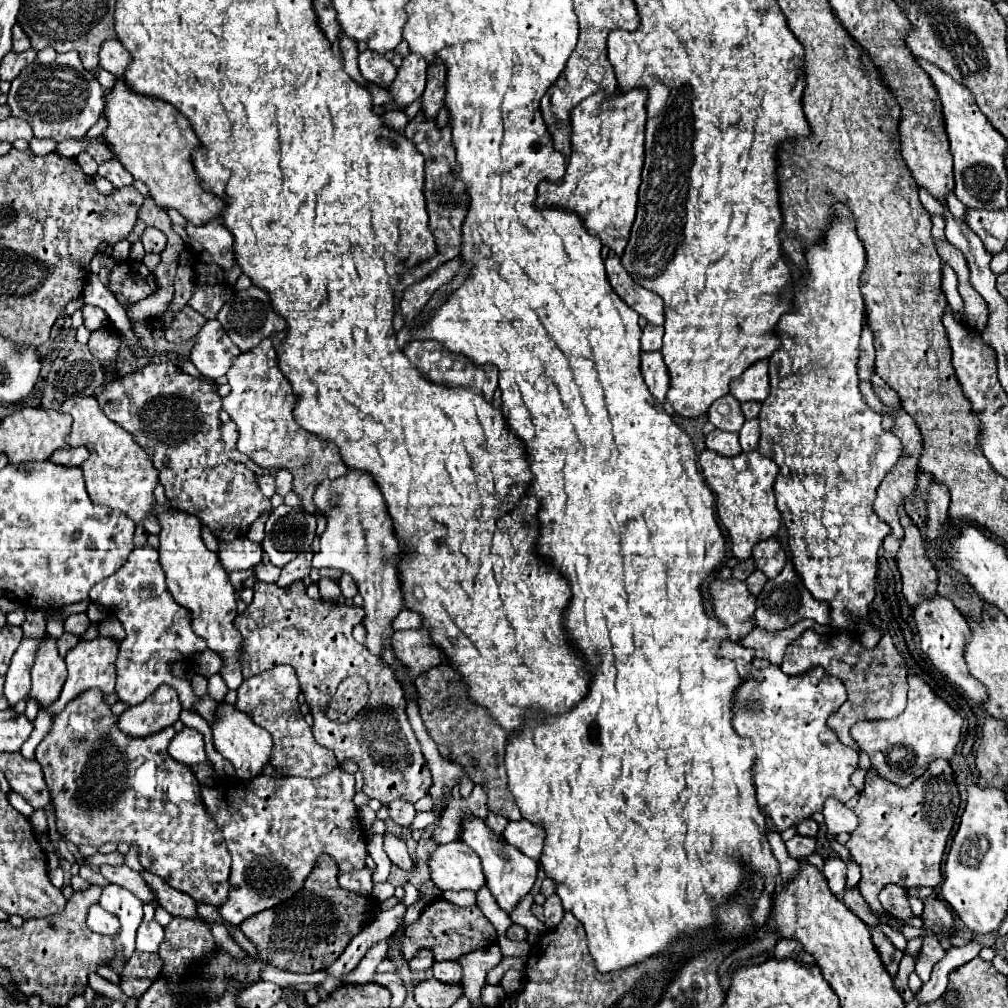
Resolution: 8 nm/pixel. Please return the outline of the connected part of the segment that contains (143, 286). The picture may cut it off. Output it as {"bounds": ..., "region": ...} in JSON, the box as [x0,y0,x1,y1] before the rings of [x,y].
{"bounds":[109,261,157,307],"region":[[[123,261],[113,269],[109,289],[119,299],[119,303],[127,307],[129,303],[149,297],[157,289],[157,283],[155,275],[143,263]]]}

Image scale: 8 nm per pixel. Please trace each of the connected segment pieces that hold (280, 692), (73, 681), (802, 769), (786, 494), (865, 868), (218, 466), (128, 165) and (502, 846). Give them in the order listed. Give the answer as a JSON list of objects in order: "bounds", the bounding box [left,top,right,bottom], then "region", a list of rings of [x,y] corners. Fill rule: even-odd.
[{"bounds":[235,665,337,777],"region":[[[279,665],[269,671],[263,671],[251,679],[245,679],[237,689],[237,703],[235,707],[243,713],[249,713],[257,725],[273,737],[273,751],[271,751],[271,765],[279,775],[299,775],[299,777],[321,777],[329,773],[337,759],[333,751],[315,743],[311,727],[305,723],[297,695],[301,693],[295,669],[291,665]]]},{"bounds":[41,637,117,715],"region":[[[95,637],[93,641],[79,641],[79,645],[75,649],[71,649],[65,657],[69,675],[67,675],[67,681],[65,681],[57,701],[53,701],[47,707],[41,707],[41,711],[49,713],[49,715],[57,715],[65,709],[65,705],[69,701],[79,697],[87,689],[99,689],[103,695],[113,693],[113,689],[115,689],[115,657],[117,657],[117,643],[109,637]]]},{"bounds":[719,643,857,831],"region":[[[723,643],[719,657],[733,659],[743,679],[733,703],[733,725],[753,725],[755,745],[755,787],[759,807],[775,821],[777,831],[785,831],[805,817],[823,811],[827,797],[849,801],[857,789],[849,777],[857,769],[855,749],[839,743],[839,737],[827,727],[827,719],[847,699],[841,679],[827,675],[821,667],[805,675],[785,675],[777,665],[755,669],[751,659],[743,657],[743,645]]]},{"bounds":[757,203,903,631],"region":[[[841,203],[833,211],[835,221],[825,233],[825,241],[805,251],[809,275],[795,285],[795,311],[785,313],[777,327],[781,347],[769,359],[771,393],[759,413],[761,439],[757,451],[779,463],[775,497],[789,531],[789,553],[795,571],[815,599],[831,605],[831,629],[847,631],[853,629],[851,617],[869,619],[867,607],[875,597],[877,549],[883,537],[889,535],[889,525],[873,511],[873,501],[879,483],[899,461],[903,445],[899,437],[881,427],[881,415],[867,407],[859,391],[857,361],[865,315],[859,283],[867,257],[855,235],[851,213]]]},{"bounds":[845,759,959,931],"region":[[[935,759],[927,771],[911,783],[911,787],[895,787],[881,775],[875,775],[875,771],[867,773],[865,789],[853,809],[861,823],[845,847],[861,865],[861,895],[869,901],[871,908],[887,919],[893,931],[901,931],[905,923],[899,923],[895,917],[885,913],[877,898],[881,887],[887,883],[895,883],[905,889],[937,887],[943,881],[941,859],[959,811],[959,801],[955,773],[945,759]]]},{"bounds":[97,363,271,543],"region":[[[147,363],[139,371],[113,379],[111,383],[103,385],[99,389],[97,401],[103,409],[103,413],[119,423],[125,431],[133,435],[133,439],[151,455],[153,465],[159,471],[159,481],[165,487],[165,495],[169,499],[169,505],[181,511],[187,511],[191,515],[197,515],[203,525],[211,529],[211,533],[225,543],[231,543],[231,539],[245,537],[249,527],[255,519],[261,515],[271,513],[271,501],[259,491],[259,485],[255,483],[257,475],[247,469],[243,463],[227,459],[227,453],[223,449],[221,441],[221,395],[217,393],[217,383],[209,383],[201,377],[193,377],[181,369],[177,369],[171,363]]]},{"bounds":[103,79,227,225],"region":[[[119,79],[117,85],[105,95],[103,113],[109,121],[103,133],[107,145],[127,171],[149,187],[151,197],[161,209],[175,209],[195,225],[209,223],[209,219],[221,219],[227,203],[215,193],[203,189],[193,167],[193,151],[199,149],[201,143],[193,133],[191,123],[171,103],[135,95],[123,79]]]},{"bounds":[459,815,539,915],"region":[[[475,815],[465,817],[465,821],[461,823],[461,835],[459,841],[469,845],[481,859],[483,865],[483,873],[485,873],[485,883],[491,891],[491,895],[495,897],[497,905],[511,915],[519,901],[531,891],[535,879],[537,879],[537,871],[539,871],[539,863],[527,855],[523,855],[517,847],[511,847],[505,839],[501,839],[501,835],[495,835],[495,831],[491,831],[485,823],[485,819],[479,819]]]}]

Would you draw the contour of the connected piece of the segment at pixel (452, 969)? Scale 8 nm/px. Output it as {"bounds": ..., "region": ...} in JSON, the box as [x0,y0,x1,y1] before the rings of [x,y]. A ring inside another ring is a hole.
{"bounds":[431,961,463,983],"region":[[[435,961],[431,971],[433,971],[433,977],[443,983],[459,983],[463,977],[463,967],[459,967],[457,961],[443,961],[443,963]]]}

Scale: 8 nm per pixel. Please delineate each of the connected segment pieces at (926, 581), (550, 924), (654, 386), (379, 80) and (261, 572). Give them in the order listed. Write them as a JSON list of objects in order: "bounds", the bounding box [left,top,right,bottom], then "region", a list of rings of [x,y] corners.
[{"bounds":[897,507,937,607],"region":[[[899,507],[899,517],[905,529],[905,537],[897,553],[897,567],[903,581],[903,597],[911,607],[917,607],[919,603],[923,603],[923,599],[931,599],[931,595],[937,595],[937,571],[927,557],[919,527],[913,525],[903,507]]]},{"bounds":[543,895,565,931],"region":[[[559,895],[547,897],[543,909],[545,909],[545,925],[547,925],[547,929],[551,931],[551,929],[557,927],[557,923],[563,919],[563,913],[565,913],[565,911],[563,911],[563,905],[559,903]]]},{"bounds":[641,351,669,403],"region":[[[659,351],[641,353],[641,373],[643,373],[643,379],[645,379],[651,395],[659,403],[665,403],[667,391],[669,391],[669,371],[667,371],[667,365]]]},{"bounds":[359,49,397,87],"region":[[[369,49],[359,53],[359,71],[367,81],[377,83],[381,87],[389,87],[397,75],[397,69],[391,61],[385,59],[385,55],[379,55]]]},{"bounds":[255,563,281,583],"region":[[[259,563],[255,567],[255,577],[259,581],[269,581],[271,583],[271,581],[277,581],[279,575],[281,575],[281,569],[275,567],[275,565],[271,565],[271,563]]]}]

